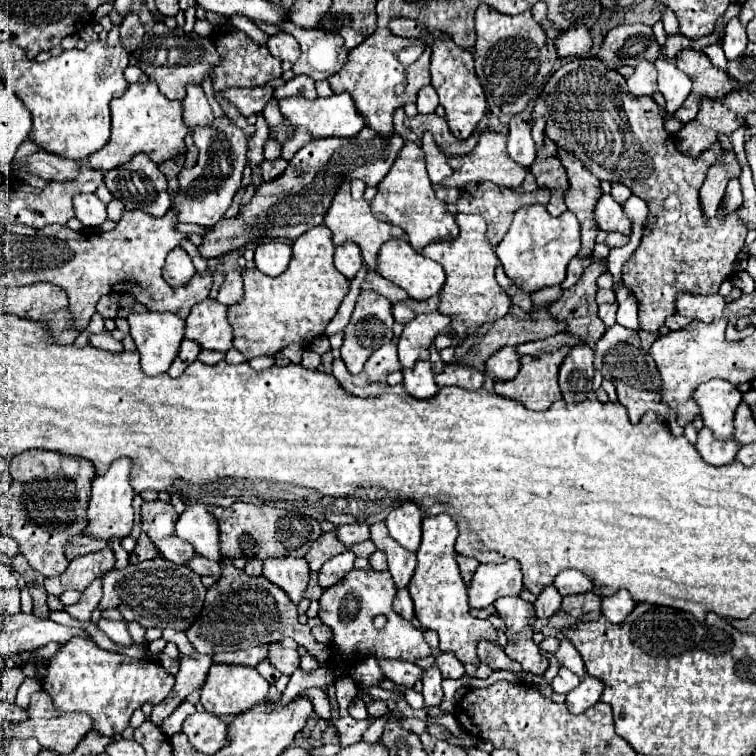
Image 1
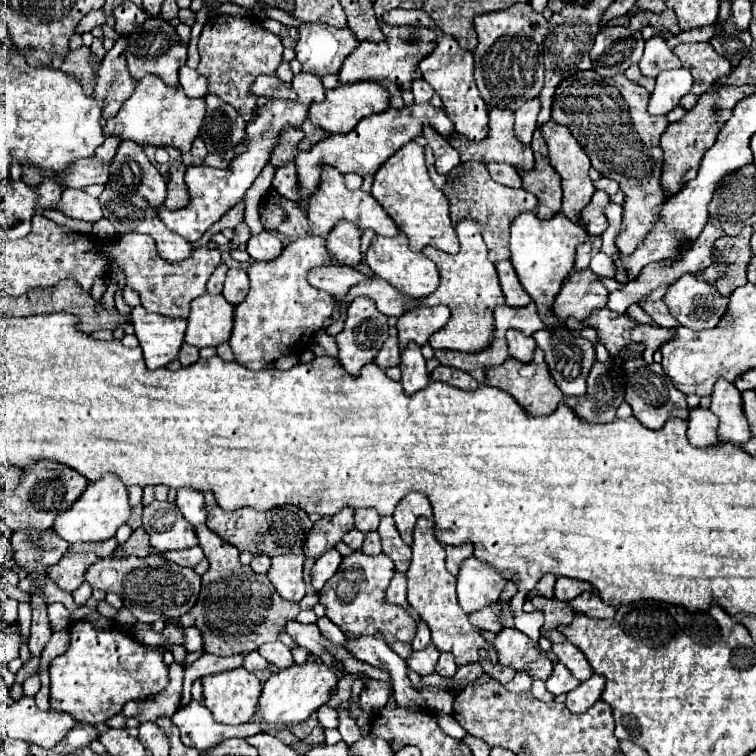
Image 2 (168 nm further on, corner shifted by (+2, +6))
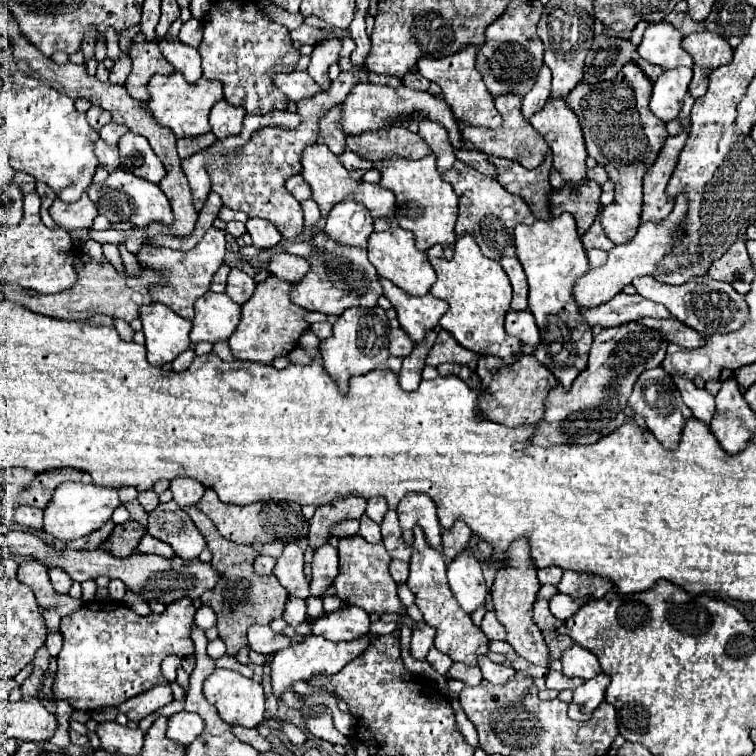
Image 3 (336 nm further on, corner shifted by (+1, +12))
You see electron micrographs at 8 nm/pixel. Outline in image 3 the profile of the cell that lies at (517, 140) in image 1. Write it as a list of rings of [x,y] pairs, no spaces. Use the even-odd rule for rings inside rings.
[[[542,64],[534,88],[524,96],[524,102],[522,102],[524,118],[530,120],[534,116],[534,112],[538,112],[546,104],[548,96],[550,96],[550,68],[546,68],[546,64]]]

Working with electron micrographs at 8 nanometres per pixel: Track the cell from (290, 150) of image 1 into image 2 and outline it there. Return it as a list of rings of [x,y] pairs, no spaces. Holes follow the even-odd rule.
[[[309,120],[301,126],[301,130],[305,132],[305,138],[299,142],[299,150],[303,150],[303,148],[311,148],[313,144],[317,144],[317,140],[323,140],[323,138],[327,138],[329,136],[329,132],[325,132],[325,130],[321,130],[321,128],[315,128]]]

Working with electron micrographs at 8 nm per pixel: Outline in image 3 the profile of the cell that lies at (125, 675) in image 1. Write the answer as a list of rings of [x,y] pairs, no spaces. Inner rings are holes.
[[[176,600],[162,614],[140,616],[122,602],[90,602],[74,614],[62,618],[60,634],[64,646],[58,654],[58,674],[54,682],[56,698],[68,700],[76,710],[94,712],[118,706],[154,686],[166,684],[160,664],[166,656],[194,654],[190,626],[196,608],[192,600]]]

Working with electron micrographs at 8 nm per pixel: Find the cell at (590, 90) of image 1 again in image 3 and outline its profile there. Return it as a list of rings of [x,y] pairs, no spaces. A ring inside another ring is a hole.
[[[630,60],[614,80],[598,82],[594,86],[580,82],[566,96],[568,106],[580,120],[588,156],[606,168],[608,178],[616,186],[614,202],[602,208],[602,226],[614,244],[626,244],[626,240],[636,234],[642,212],[642,176],[654,164],[668,138],[666,124],[650,112],[650,92],[650,78]]]

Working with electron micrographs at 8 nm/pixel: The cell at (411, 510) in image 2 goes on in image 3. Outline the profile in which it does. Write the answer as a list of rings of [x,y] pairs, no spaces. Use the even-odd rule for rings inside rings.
[[[406,494],[398,508],[396,508],[396,514],[398,514],[398,520],[400,520],[400,528],[402,528],[402,534],[404,534],[404,540],[408,544],[412,544],[412,528],[414,526],[420,526],[424,530],[424,536],[426,536],[426,542],[434,548],[440,548],[442,546],[442,526],[438,522],[438,516],[436,516],[436,506],[434,502],[426,496],[426,494]]]

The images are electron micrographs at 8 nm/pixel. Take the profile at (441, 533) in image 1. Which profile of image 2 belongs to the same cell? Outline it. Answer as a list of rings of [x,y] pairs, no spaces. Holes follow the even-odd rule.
[[[419,518],[413,532],[413,560],[407,570],[407,600],[419,618],[431,628],[431,640],[439,652],[451,652],[457,664],[467,664],[477,662],[479,650],[485,648],[491,662],[497,662],[497,650],[493,650],[493,646],[481,636],[481,630],[469,622],[457,602],[455,576],[445,568],[445,548],[435,538],[435,526],[427,518]]]

